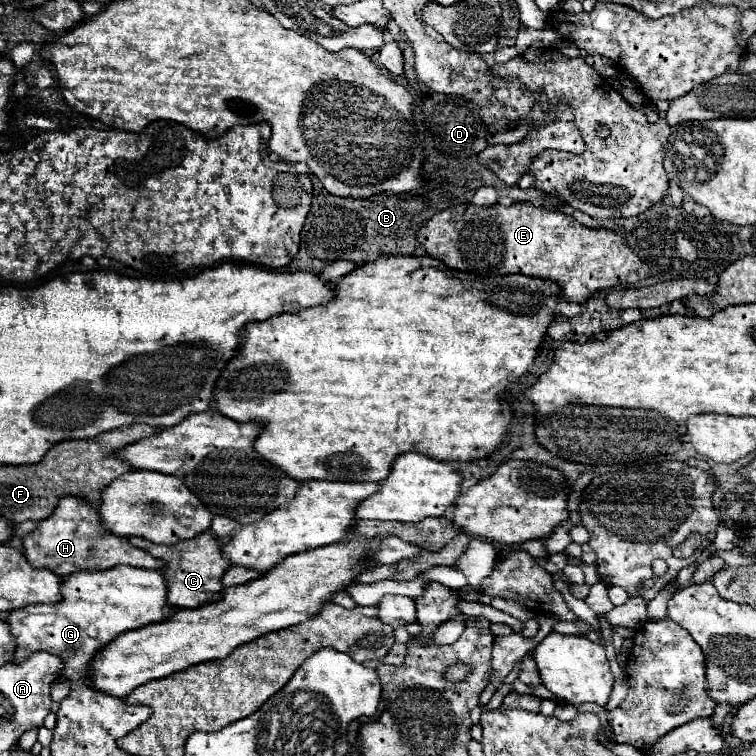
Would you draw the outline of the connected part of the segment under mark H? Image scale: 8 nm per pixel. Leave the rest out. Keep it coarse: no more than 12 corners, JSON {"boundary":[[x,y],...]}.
{"boundary":[[67,495],[25,539],[25,557],[59,577],[161,559],[101,525]]}

